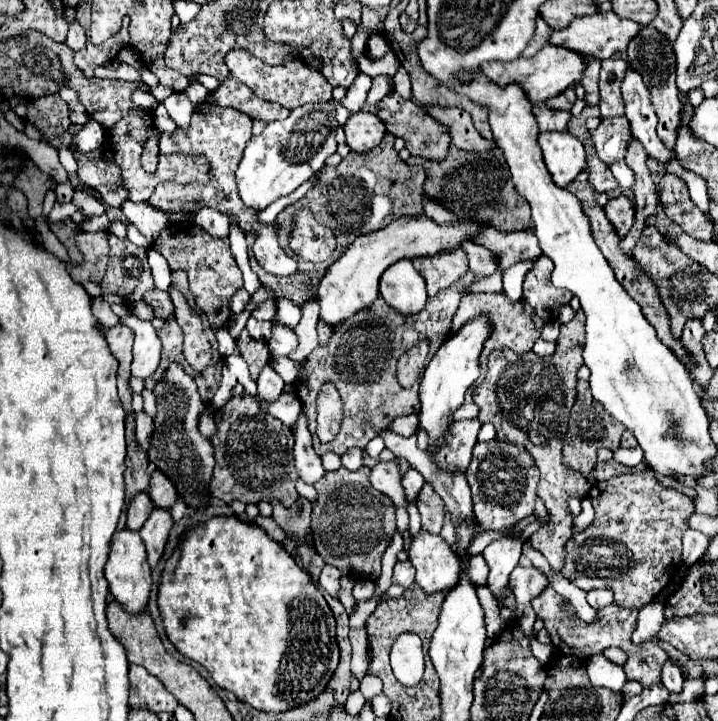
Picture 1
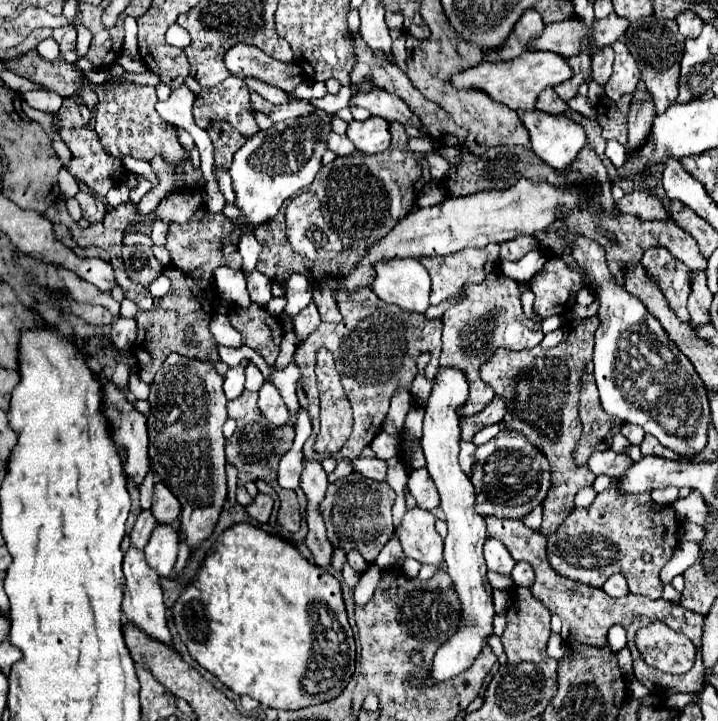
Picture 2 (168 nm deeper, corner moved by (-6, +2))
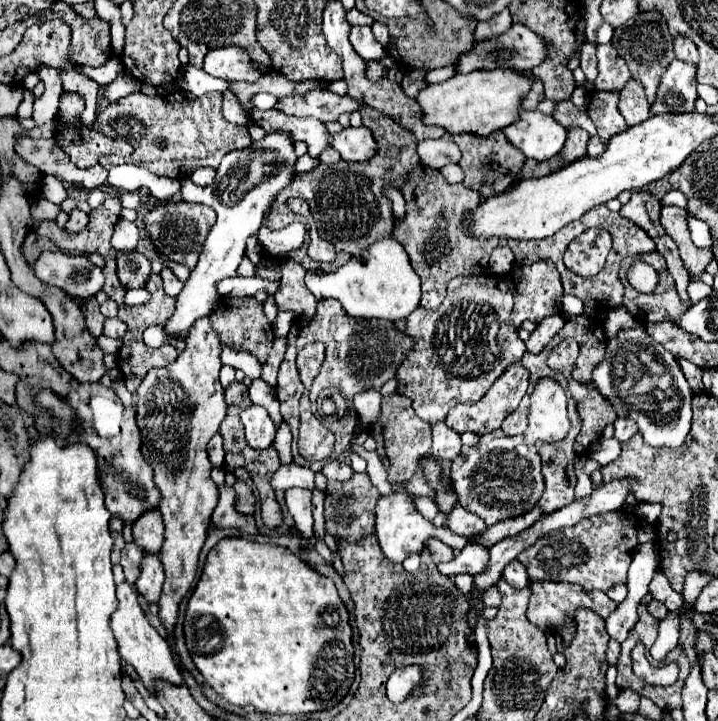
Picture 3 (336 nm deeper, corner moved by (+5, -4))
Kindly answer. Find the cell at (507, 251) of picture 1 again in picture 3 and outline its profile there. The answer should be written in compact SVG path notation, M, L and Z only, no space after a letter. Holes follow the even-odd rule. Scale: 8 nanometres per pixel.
M499 245L493 253L491 253L491 269L497 273L497 275L505 275L511 271L511 265L513 265L513 253L507 245Z

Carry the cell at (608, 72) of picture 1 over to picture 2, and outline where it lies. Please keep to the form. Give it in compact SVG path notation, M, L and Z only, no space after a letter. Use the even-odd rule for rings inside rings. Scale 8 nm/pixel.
M614 43L612 45L614 49L614 73L610 77L610 81L606 83L606 95L616 101L620 99L622 95L628 95L636 89L638 81L640 81L640 71L636 67L636 61L634 57L630 55L630 51L626 49L624 43Z

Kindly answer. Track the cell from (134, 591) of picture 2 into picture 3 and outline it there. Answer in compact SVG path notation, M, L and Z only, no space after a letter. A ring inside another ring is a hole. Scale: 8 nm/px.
M127 581L117 585L117 601L119 601L119 607L113 613L111 629L115 633L115 639L117 639L117 645L119 645L119 653L125 659L125 663L135 667L135 671L139 673L145 689L149 689L151 695L155 695L155 685L153 685L155 681L165 681L165 683L171 683L171 685L181 685L183 677L181 677L181 671L177 669L173 653L169 649L165 637L161 637L151 627L151 623L145 619L145 613L139 607L139 601L137 601L135 585L129 585Z

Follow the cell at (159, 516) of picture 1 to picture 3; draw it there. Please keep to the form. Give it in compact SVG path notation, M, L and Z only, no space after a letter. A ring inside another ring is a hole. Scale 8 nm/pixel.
M145 555L143 565L141 565L141 577L135 585L137 585L139 595L143 595L149 605L159 601L163 581L165 581L165 573L159 561L159 555Z

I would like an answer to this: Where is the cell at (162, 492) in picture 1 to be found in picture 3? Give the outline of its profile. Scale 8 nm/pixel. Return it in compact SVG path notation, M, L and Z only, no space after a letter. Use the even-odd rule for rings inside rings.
M159 509L145 513L137 523L133 523L133 539L135 543L151 555L157 555L163 545L163 521Z

